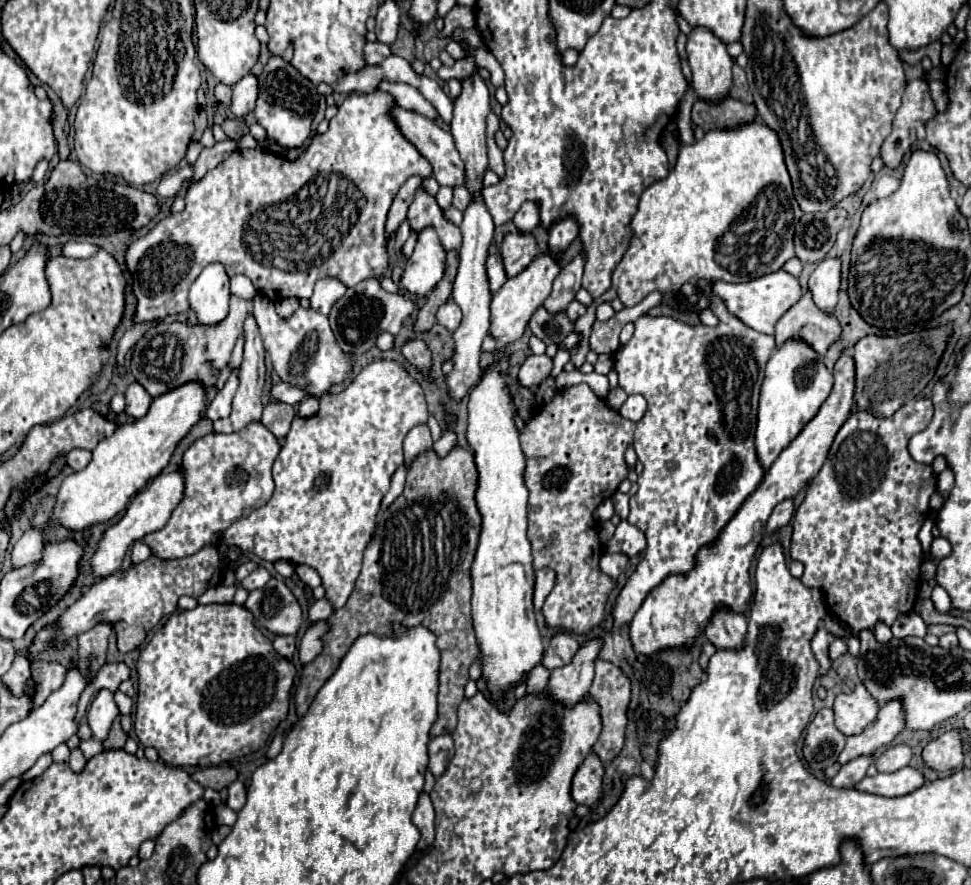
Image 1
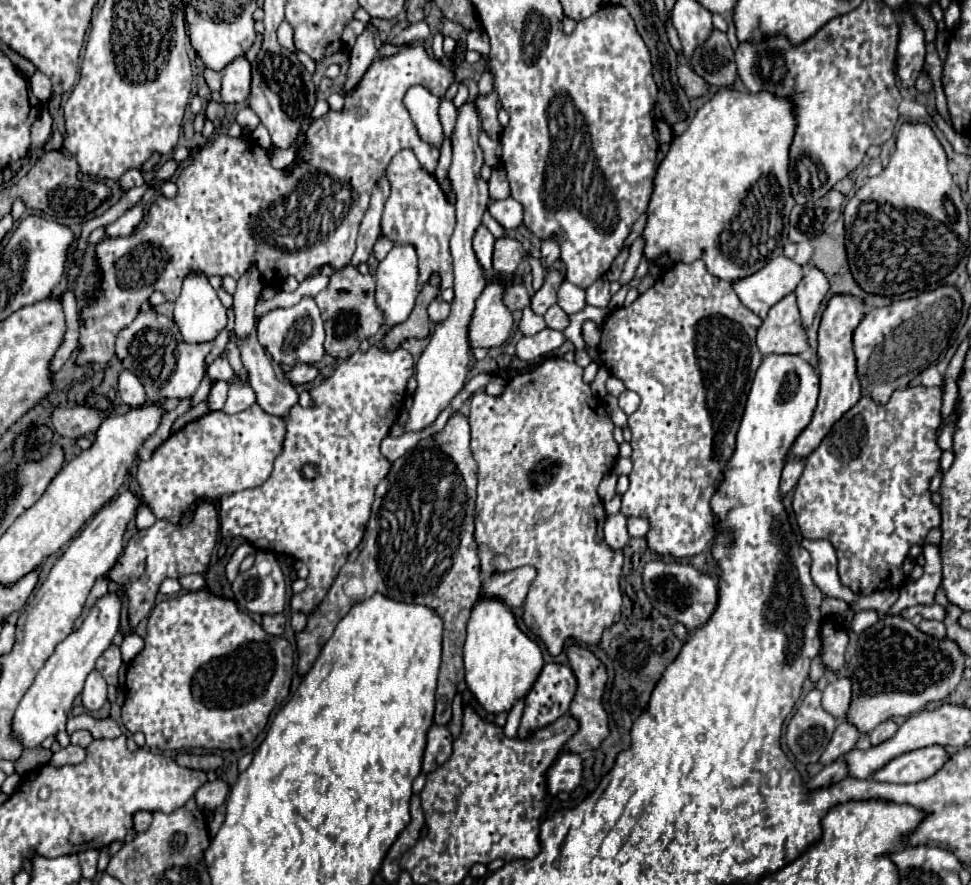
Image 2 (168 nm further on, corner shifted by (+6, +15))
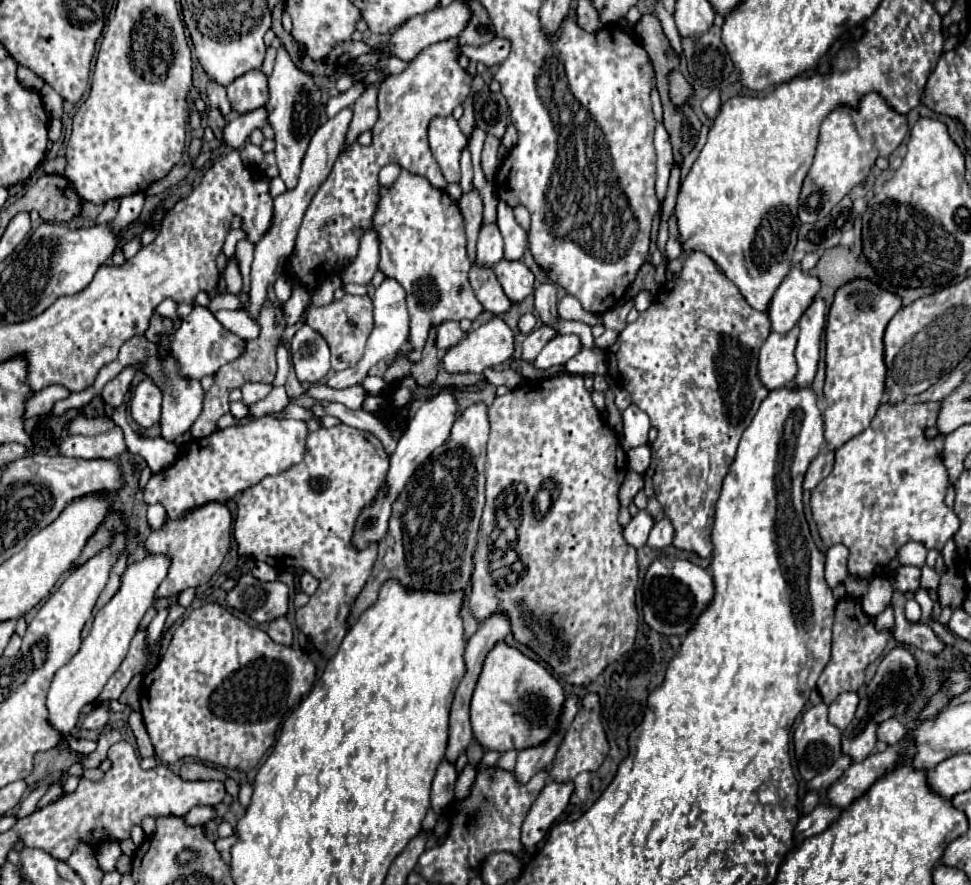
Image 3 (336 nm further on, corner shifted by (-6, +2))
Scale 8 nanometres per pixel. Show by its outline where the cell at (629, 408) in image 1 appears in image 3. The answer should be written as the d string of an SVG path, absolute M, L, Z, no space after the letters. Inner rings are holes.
M629 405L623 411L623 427L625 427L625 441L621 445L625 451L647 443L647 433L651 429L649 415L641 411L637 405Z

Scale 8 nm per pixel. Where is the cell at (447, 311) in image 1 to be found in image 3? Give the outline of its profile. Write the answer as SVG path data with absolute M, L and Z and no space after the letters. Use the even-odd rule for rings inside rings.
M445 321L445 323L439 325L439 329L437 329L437 349L445 351L461 339L463 339L463 331L459 327L459 321Z

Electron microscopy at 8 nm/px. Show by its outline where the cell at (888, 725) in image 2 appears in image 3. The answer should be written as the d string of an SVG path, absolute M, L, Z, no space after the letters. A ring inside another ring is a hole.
M889 719L889 721L881 723L879 729L877 729L879 741L883 741L883 743L887 743L887 745L893 745L893 743L897 743L899 739L903 739L905 733L907 733L907 729L905 729L897 719Z

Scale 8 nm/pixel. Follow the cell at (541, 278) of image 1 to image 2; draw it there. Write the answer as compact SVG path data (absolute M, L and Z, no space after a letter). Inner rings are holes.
M487 284L479 296L469 322L471 348L501 346L509 338L513 318L501 300L501 288L501 284Z

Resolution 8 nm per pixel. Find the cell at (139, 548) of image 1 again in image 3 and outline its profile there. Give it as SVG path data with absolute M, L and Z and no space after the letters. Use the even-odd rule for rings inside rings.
M151 505L147 509L147 521L151 525L151 529L161 529L161 525L167 521L167 515L165 515L165 509L161 505Z

